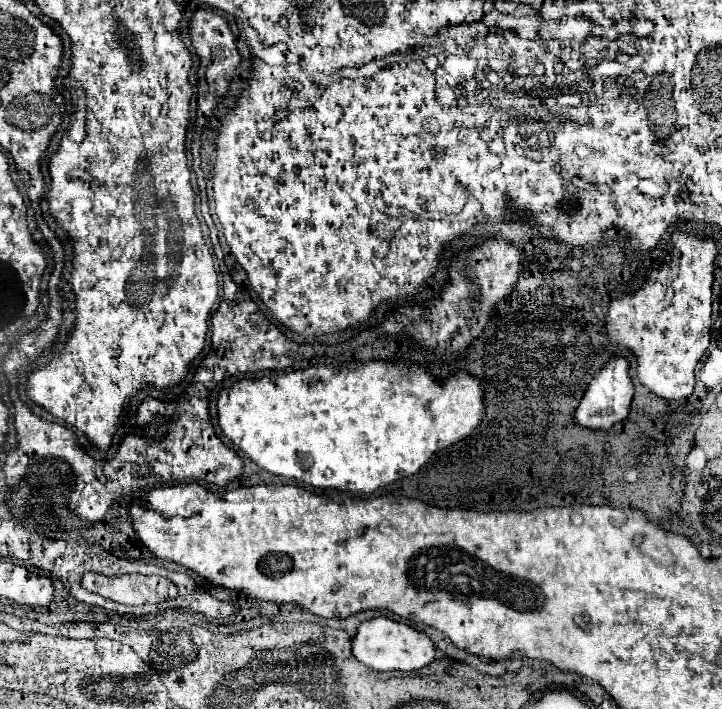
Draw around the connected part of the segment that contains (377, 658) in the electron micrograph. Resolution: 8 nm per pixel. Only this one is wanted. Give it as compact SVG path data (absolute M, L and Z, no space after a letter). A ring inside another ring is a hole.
M373 618L369 622L363 622L357 630L357 636L353 638L353 656L363 662L365 666L377 670L377 672L413 672L421 670L423 666L429 666L435 662L435 644L431 638L403 622L395 622L389 618Z

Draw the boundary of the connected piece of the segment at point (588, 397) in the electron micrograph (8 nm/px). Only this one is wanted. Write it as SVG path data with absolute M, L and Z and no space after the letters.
M611 356L611 360L597 372L597 376L589 382L587 392L575 412L575 422L585 428L609 430L617 422L625 420L629 414L629 406L633 400L633 382L629 378L629 360L623 356Z

